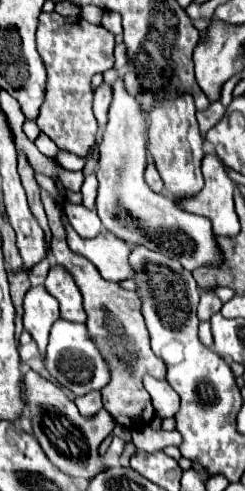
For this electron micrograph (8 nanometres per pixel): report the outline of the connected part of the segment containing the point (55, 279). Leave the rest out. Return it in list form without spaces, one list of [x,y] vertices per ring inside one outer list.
[[[56,265],[48,271],[44,287],[48,289],[50,295],[54,295],[58,299],[62,319],[74,321],[74,323],[84,323],[86,321],[86,313],[82,309],[80,289],[76,287],[74,279],[70,277],[70,273],[62,265]]]

